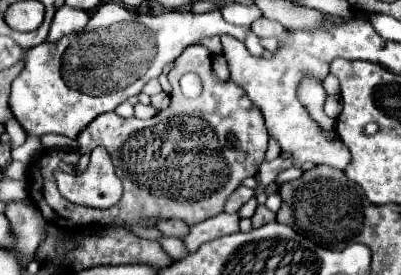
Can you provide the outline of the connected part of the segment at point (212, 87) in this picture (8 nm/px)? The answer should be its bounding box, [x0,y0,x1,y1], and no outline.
[29,45,267,229]

